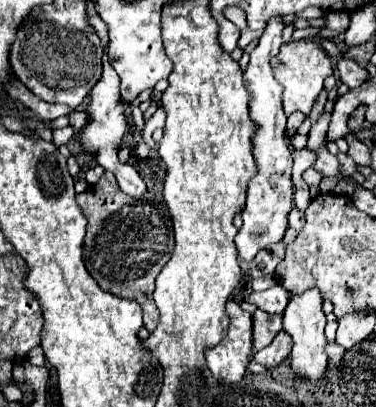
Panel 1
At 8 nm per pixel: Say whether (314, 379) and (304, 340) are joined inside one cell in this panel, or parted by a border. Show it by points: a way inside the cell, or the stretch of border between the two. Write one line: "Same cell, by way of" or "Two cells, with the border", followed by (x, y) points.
Same cell, by way of (307, 360)

